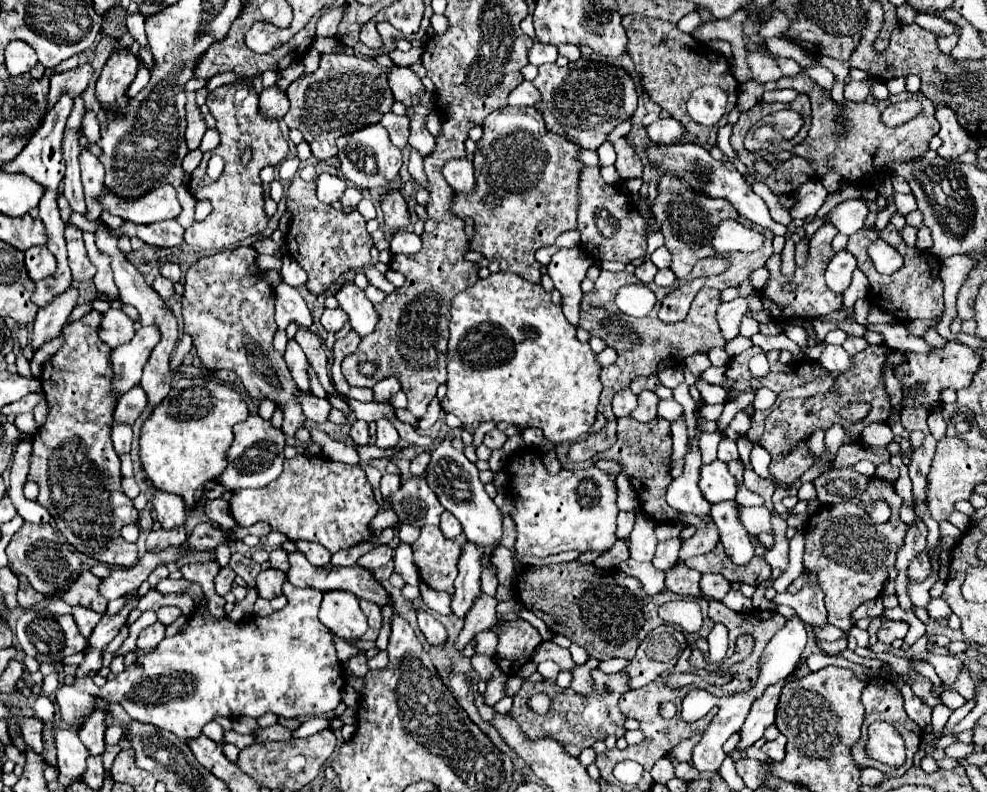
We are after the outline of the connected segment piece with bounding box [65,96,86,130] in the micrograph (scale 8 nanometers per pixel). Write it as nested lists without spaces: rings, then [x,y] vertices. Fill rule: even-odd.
[[[80,96],[74,99],[73,109],[67,119],[65,128],[78,130],[81,127],[82,118],[86,112],[84,99]]]

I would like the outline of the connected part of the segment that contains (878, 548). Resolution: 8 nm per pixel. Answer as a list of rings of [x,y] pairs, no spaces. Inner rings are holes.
[[[872,479],[870,487],[862,493],[860,505],[824,505],[808,519],[804,567],[816,575],[816,581],[824,591],[830,625],[836,625],[842,631],[848,631],[852,627],[850,613],[860,603],[876,599],[880,595],[882,583],[888,579],[888,571],[894,567],[896,553],[904,545],[908,527],[900,521],[902,499],[896,495],[892,485],[894,483],[890,481]],[[874,501],[886,501],[892,509],[890,519],[882,525],[876,525],[864,509],[864,505],[870,505]]]

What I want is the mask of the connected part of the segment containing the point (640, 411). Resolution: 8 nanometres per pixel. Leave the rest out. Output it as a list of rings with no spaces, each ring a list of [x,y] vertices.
[[[642,391],[638,395],[638,407],[632,411],[632,419],[650,423],[658,417],[658,395],[654,391]]]

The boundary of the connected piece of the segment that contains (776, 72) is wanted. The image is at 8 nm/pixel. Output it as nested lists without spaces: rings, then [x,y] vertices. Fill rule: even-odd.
[[[748,53],[748,65],[750,65],[754,81],[768,83],[768,81],[778,81],[782,77],[782,71],[776,65],[776,61],[772,61],[770,57],[764,57],[760,53]]]

